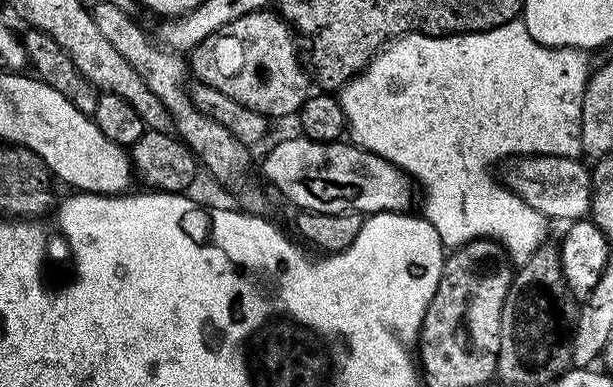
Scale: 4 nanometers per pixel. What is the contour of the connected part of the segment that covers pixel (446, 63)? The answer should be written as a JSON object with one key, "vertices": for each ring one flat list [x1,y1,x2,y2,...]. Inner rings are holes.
{"vertices":[[516,18,499,27,493,27,489,31,456,33,453,36,427,36,419,33,400,36,399,39,386,45,382,51,376,53,374,59,368,62,367,67,354,76,350,82,344,84,341,89,343,113,347,119,350,139,364,152,377,154,381,159,395,165,406,173,412,181,417,182,427,191,427,212,425,219,435,227,437,234,442,238,448,249,454,250,471,240,490,238,502,244,504,252,516,265,526,262,527,259,541,247,548,243,547,217,538,214,526,214,524,205,518,196,509,194,508,189,502,183,499,184,491,177,491,167,498,160,506,161,508,158,521,156,574,156,578,157,581,152,579,131,581,130,581,118,583,117,583,95,590,80,591,65,589,66,590,53,586,49,573,47,545,47,537,42,523,20]]}

